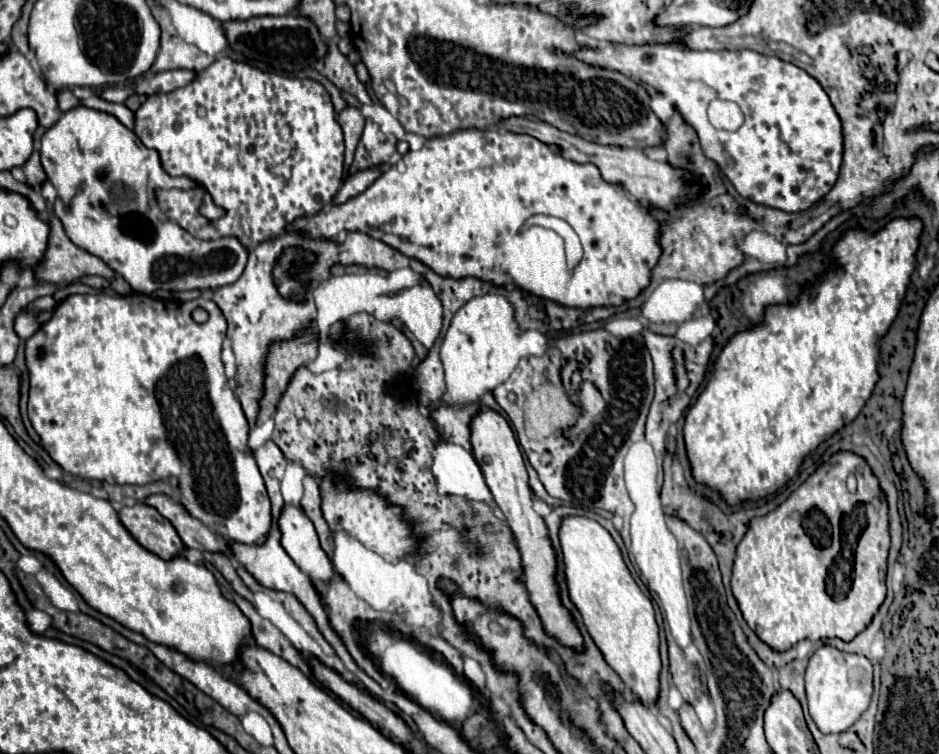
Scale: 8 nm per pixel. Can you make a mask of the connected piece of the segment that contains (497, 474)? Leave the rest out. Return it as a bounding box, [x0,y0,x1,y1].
[470,408,582,648]

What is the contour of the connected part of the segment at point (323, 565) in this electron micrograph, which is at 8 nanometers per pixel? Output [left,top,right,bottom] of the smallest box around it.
[278,504,334,584]

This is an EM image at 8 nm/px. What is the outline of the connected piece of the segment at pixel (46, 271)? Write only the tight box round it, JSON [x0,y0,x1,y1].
[32,212,114,282]

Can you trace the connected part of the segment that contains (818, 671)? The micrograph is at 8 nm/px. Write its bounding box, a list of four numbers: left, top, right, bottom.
[806,644,872,732]

